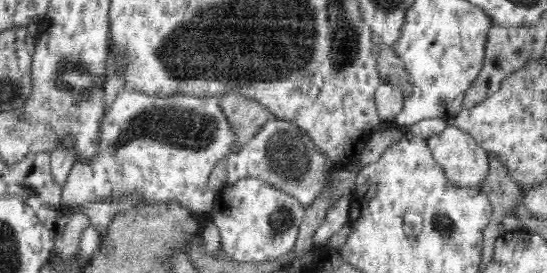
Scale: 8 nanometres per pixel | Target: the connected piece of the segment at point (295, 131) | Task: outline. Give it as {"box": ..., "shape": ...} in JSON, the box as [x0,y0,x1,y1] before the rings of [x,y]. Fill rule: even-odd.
{"box":[226,117,328,207],"shape":[[[276,117],[265,123],[263,129],[241,147],[241,151],[227,158],[226,167],[228,182],[235,183],[237,179],[249,176],[259,178],[292,195],[305,207],[321,193],[324,173],[328,169],[327,159],[317,154],[303,131]]]}

